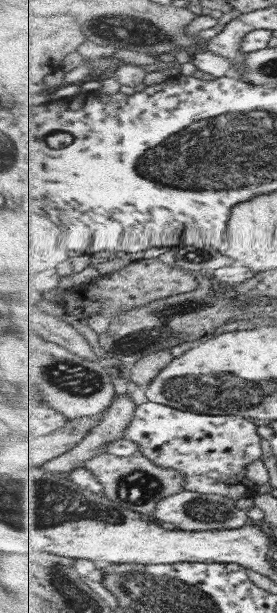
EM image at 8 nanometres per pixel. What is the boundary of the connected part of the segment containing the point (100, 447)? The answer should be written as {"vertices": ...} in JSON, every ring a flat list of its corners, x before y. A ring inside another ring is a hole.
{"vertices":[[128,394,115,396,99,425,74,448,64,455,52,459,40,466,53,474,68,475,74,468,83,467,83,463,107,452,107,445,125,437,125,431,134,417,136,400]]}

